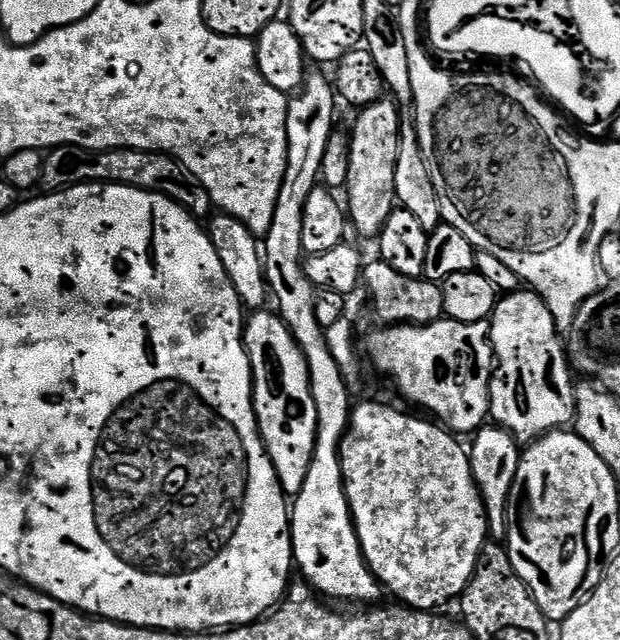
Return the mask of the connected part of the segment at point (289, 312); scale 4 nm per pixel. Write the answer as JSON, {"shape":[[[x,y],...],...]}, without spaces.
{"shape":[[[313,71],[306,75],[301,89],[292,93],[289,102],[285,123],[287,170],[283,174],[283,186],[279,188],[279,202],[275,204],[271,230],[263,238],[265,283],[269,286],[272,299],[277,299],[275,308],[282,322],[289,327],[303,350],[317,415],[317,441],[311,470],[307,470],[307,482],[303,482],[303,490],[299,490],[291,504],[293,559],[299,572],[305,575],[302,576],[304,583],[318,593],[321,591],[322,597],[358,600],[361,606],[369,606],[380,601],[377,599],[383,596],[383,589],[361,553],[361,543],[353,525],[341,473],[341,440],[349,429],[349,416],[353,413],[355,400],[343,370],[339,370],[339,362],[335,362],[331,355],[331,346],[327,346],[325,329],[319,326],[319,318],[315,318],[318,289],[314,288],[311,278],[307,278],[303,259],[303,206],[307,206],[311,190],[319,186],[323,154],[327,154],[329,139],[335,131],[333,119],[337,116],[339,105],[334,81],[321,73],[324,71]]]}

